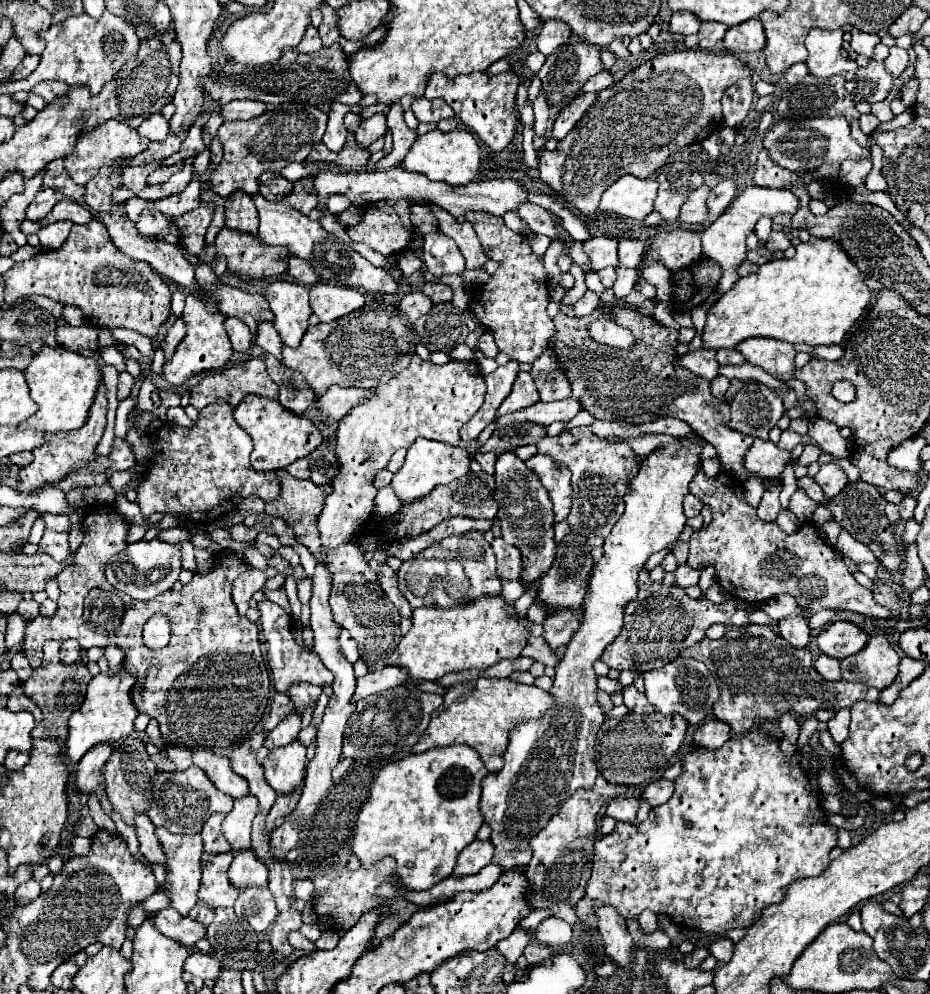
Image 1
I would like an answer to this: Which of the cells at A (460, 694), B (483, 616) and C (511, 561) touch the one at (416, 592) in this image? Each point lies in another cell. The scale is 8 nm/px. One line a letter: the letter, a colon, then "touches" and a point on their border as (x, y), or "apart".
A: apart
B: touches (458, 604)
C: touches (496, 562)

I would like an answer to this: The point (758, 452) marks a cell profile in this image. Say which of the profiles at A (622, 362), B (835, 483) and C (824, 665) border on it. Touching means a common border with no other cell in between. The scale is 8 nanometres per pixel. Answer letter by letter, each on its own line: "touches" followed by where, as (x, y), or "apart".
A: touches (743, 457)
B: apart
C: apart

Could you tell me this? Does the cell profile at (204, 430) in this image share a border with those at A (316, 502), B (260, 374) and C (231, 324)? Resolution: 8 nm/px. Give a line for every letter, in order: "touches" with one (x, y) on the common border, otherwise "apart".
A: touches (279, 489)
B: touches (218, 400)
C: apart

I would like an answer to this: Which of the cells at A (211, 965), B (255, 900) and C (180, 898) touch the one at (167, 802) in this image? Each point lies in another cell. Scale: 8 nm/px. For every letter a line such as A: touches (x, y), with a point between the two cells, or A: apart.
A: apart
B: apart
C: touches (177, 833)

